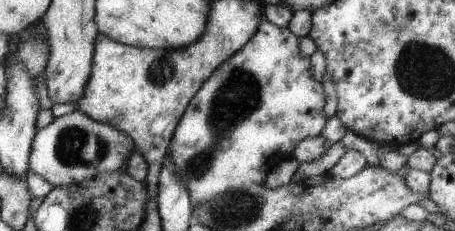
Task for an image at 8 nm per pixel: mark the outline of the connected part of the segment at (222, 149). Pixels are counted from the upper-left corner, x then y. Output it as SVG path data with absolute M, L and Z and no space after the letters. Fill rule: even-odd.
M261 18L255 34L201 84L187 103L175 130L167 154L175 176L185 184L191 208L229 190L243 190L247 184L263 184L265 175L282 160L291 158L291 150L305 137L316 137L325 126L322 85L309 72L309 57L299 52L297 38L286 27L277 27Z

